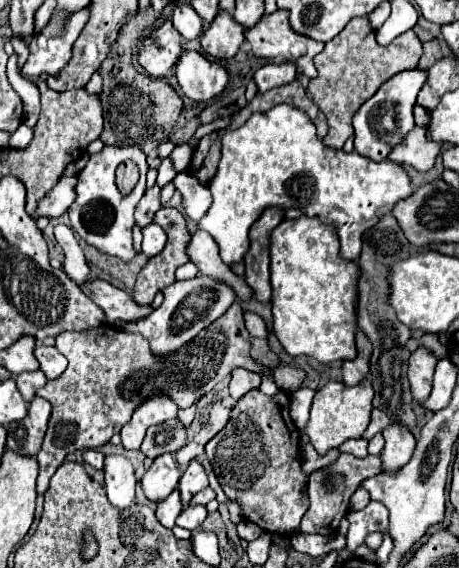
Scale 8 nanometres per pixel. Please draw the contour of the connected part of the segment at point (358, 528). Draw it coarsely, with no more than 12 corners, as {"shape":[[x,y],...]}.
{"shape":[[370,501],[350,511],[346,551],[354,551],[374,531],[388,531],[388,509]]}

